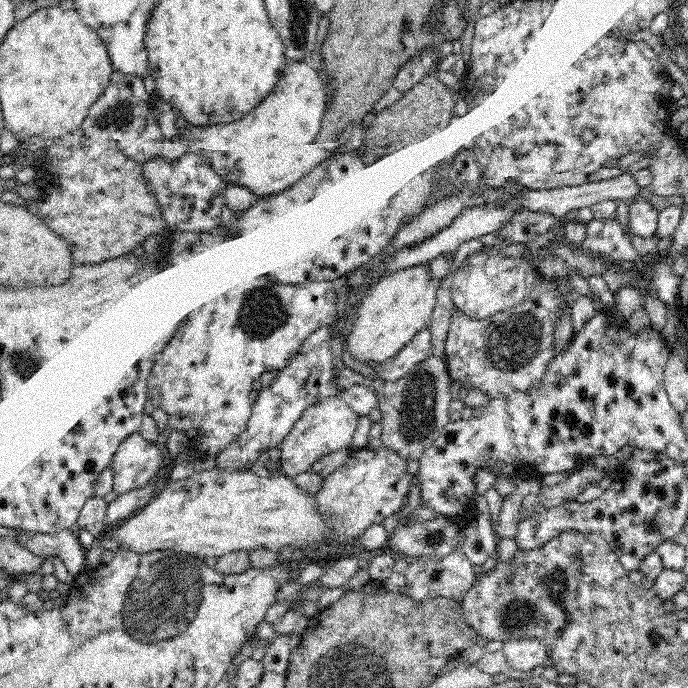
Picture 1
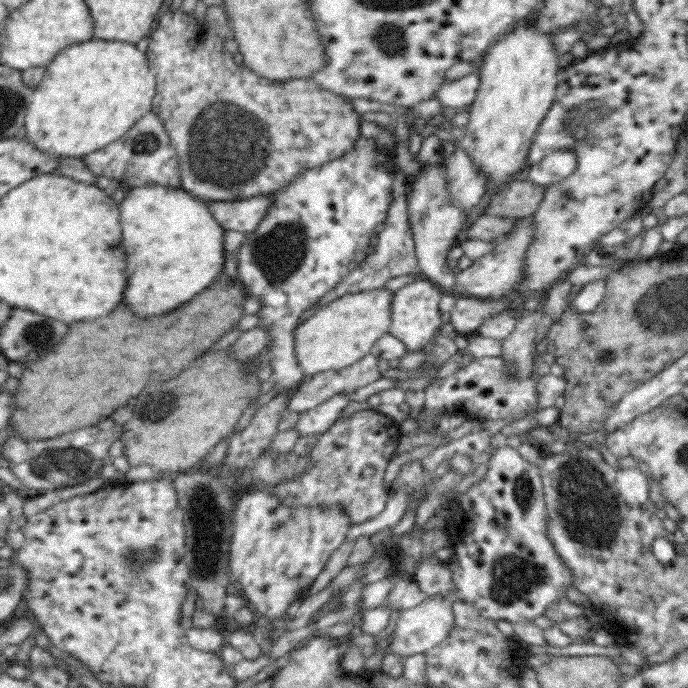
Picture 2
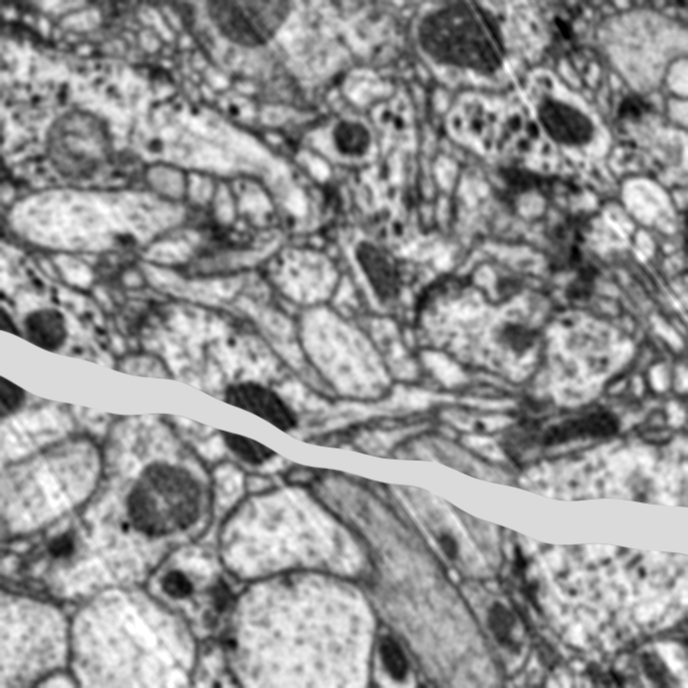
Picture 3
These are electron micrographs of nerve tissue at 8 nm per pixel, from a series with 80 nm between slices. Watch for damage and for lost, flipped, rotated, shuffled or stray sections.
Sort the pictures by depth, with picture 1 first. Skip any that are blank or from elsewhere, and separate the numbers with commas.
1, 3, 2

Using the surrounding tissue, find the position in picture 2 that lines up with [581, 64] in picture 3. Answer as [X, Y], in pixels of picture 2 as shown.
[568, 630]

